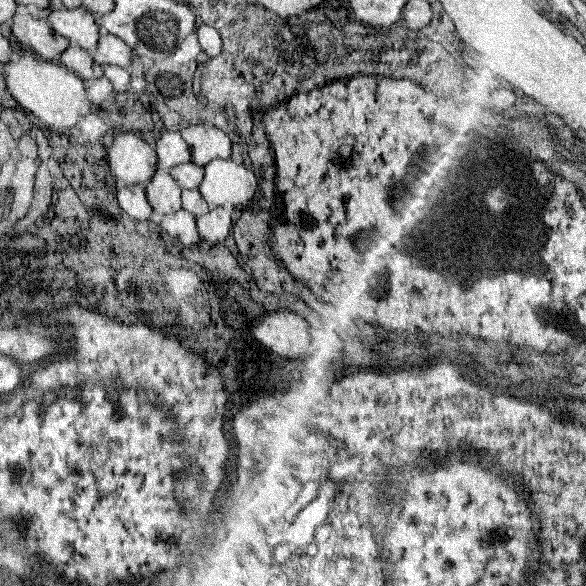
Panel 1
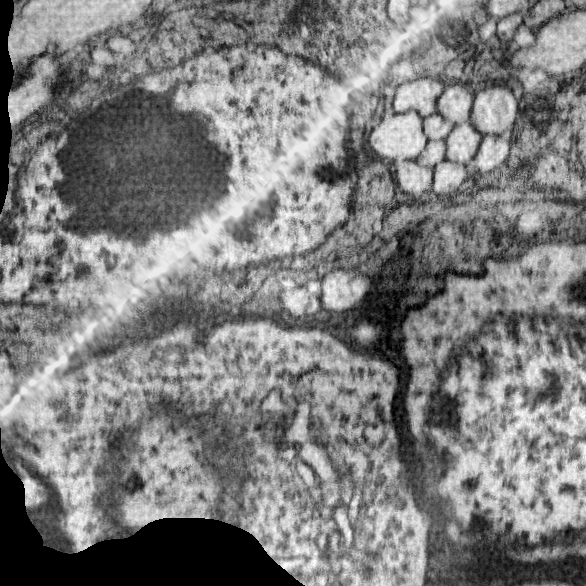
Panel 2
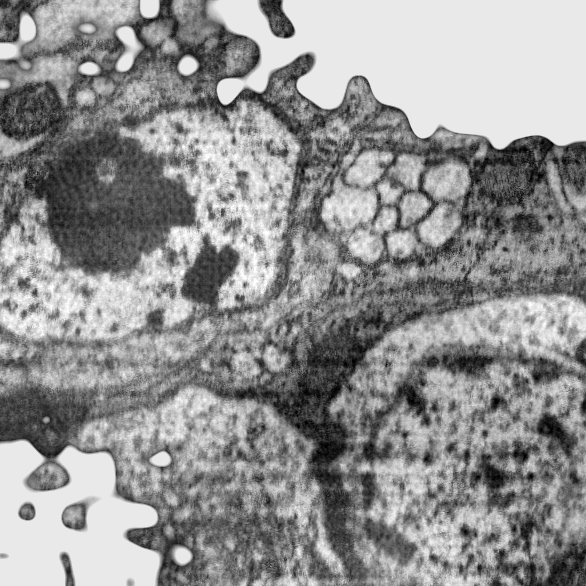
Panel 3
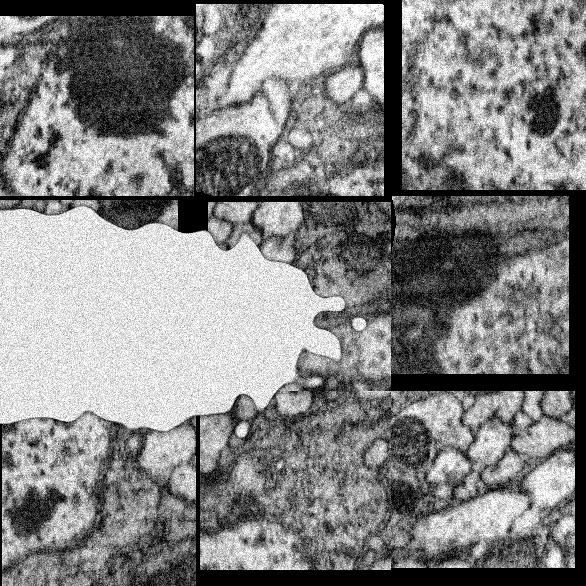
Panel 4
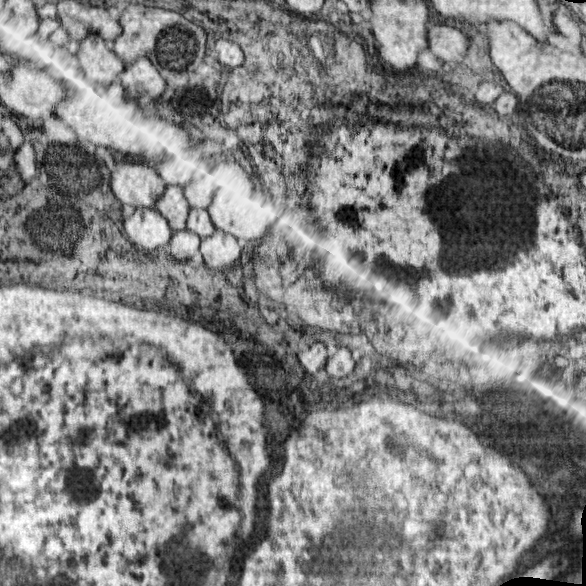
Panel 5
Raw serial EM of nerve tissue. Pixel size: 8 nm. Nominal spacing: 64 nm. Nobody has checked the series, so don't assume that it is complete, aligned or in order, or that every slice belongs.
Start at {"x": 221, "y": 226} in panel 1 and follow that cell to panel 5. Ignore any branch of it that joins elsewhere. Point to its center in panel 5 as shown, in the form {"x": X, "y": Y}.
{"x": 219, "y": 252}

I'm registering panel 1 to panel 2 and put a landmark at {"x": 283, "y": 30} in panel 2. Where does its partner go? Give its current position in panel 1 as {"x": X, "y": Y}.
{"x": 328, "y": 65}

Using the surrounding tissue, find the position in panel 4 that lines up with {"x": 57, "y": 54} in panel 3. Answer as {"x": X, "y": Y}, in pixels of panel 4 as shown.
{"x": 252, "y": 109}

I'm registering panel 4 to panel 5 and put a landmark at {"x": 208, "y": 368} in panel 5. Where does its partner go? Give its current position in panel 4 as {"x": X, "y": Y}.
{"x": 410, "y": 5}

